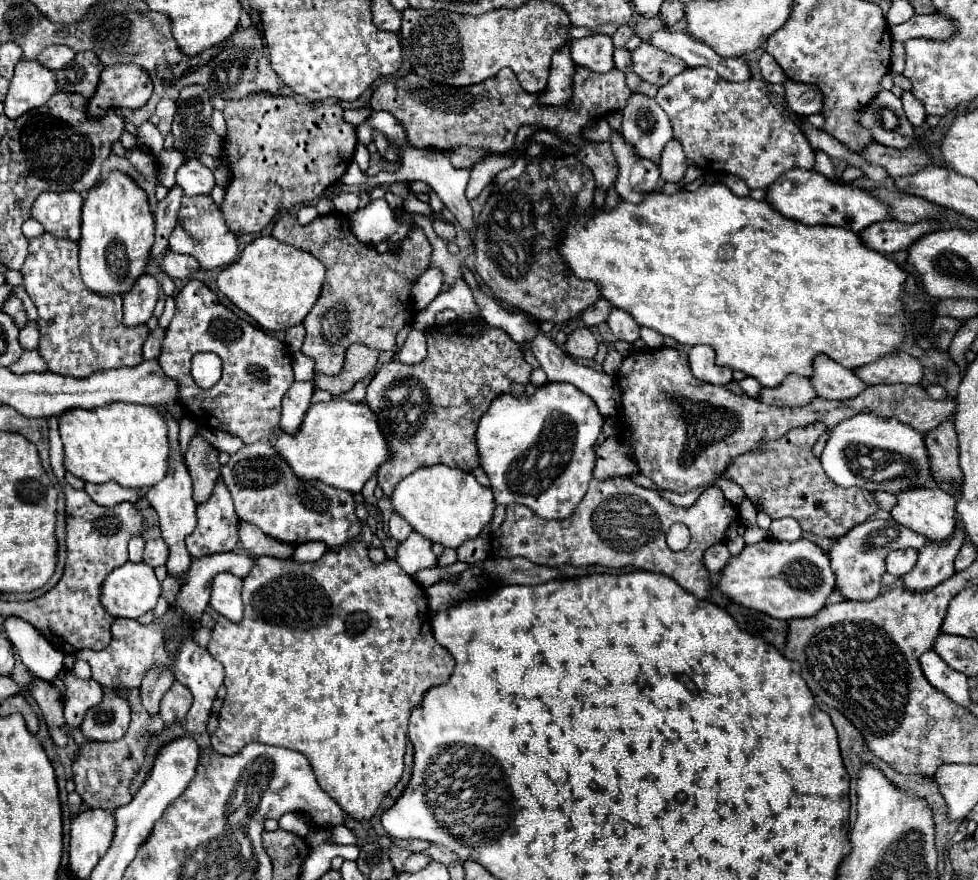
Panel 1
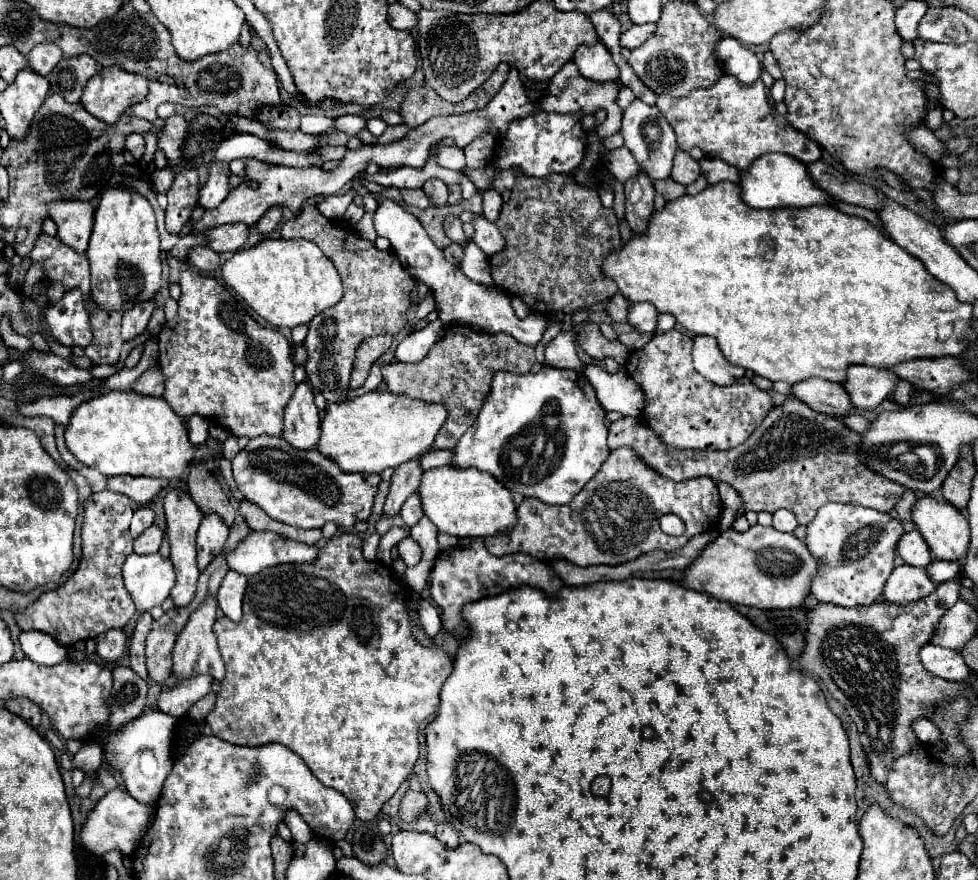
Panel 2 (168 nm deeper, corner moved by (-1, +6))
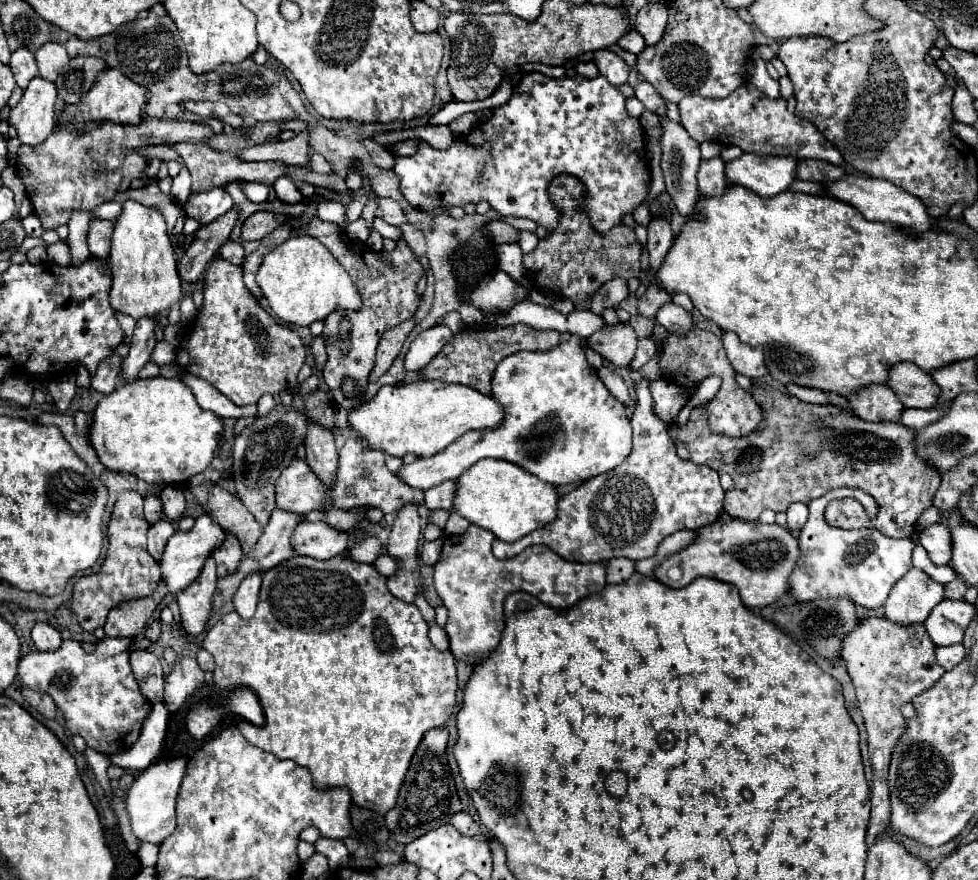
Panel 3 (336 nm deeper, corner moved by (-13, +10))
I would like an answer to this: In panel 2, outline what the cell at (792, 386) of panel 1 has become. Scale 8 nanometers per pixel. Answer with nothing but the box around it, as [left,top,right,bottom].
[794,378,854,418]

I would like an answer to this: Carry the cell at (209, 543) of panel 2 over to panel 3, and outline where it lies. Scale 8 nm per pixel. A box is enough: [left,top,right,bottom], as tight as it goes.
[214,532,242,576]

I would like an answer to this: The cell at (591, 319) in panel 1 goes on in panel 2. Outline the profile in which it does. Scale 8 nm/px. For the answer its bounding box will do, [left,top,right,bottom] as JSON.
[606,294,630,322]

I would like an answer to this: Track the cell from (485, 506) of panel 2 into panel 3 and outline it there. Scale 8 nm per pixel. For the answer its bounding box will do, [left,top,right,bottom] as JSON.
[452,458,558,542]

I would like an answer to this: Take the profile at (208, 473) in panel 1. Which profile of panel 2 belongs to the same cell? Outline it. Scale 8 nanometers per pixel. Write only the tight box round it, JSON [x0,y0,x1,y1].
[188,464,236,526]

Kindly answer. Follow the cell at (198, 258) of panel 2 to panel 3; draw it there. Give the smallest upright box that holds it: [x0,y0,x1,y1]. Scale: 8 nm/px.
[218,242,244,266]

